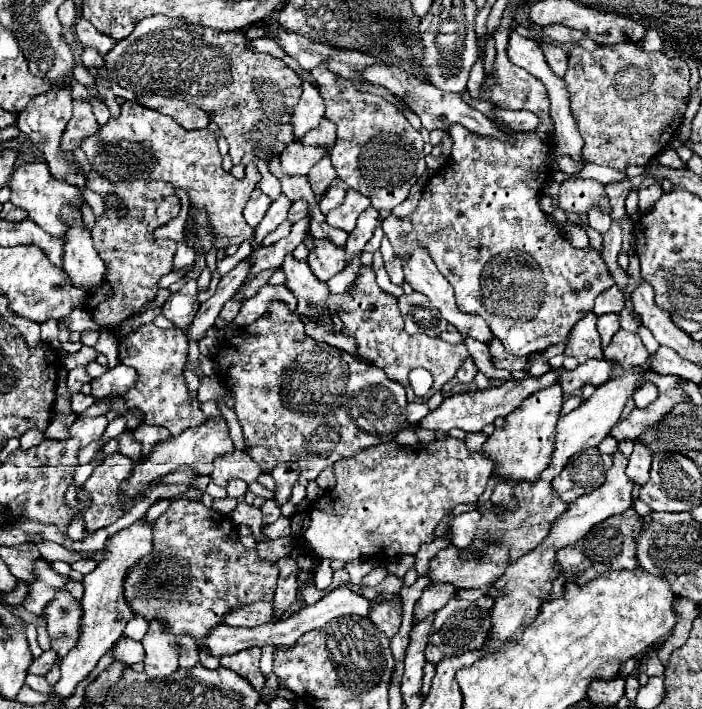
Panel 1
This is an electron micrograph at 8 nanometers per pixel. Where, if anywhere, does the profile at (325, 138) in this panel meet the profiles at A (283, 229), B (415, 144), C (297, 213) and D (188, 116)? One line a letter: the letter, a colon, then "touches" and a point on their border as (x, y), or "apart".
A: apart
B: touches (335, 130)
C: apart
D: apart

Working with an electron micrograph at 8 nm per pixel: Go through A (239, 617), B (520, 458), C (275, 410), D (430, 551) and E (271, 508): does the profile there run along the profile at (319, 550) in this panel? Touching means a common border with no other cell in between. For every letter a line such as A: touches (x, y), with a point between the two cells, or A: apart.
A: apart
B: touches (490, 459)
C: touches (362, 448)
D: touches (422, 544)
E: apart

